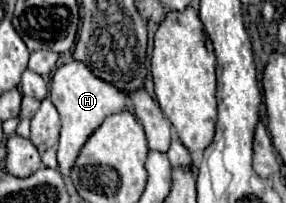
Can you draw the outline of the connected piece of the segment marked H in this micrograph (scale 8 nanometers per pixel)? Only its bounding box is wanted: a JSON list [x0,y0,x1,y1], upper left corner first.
[50,59,126,175]

